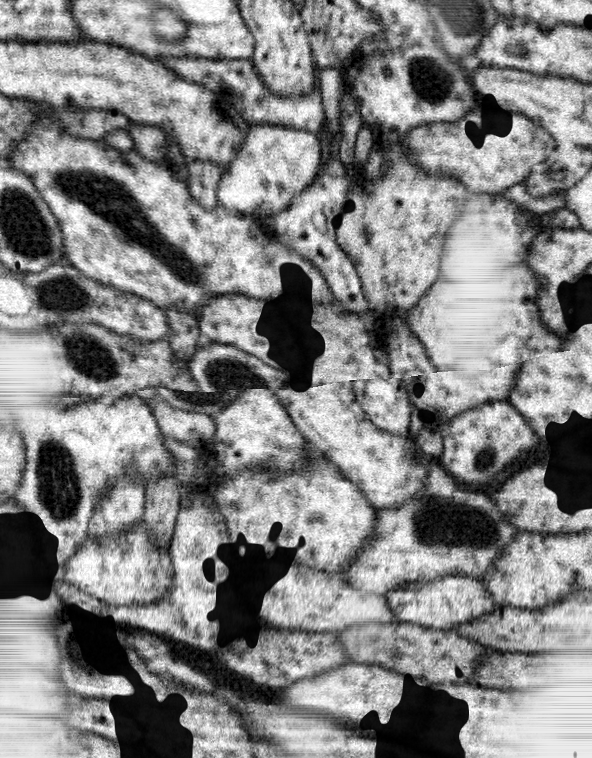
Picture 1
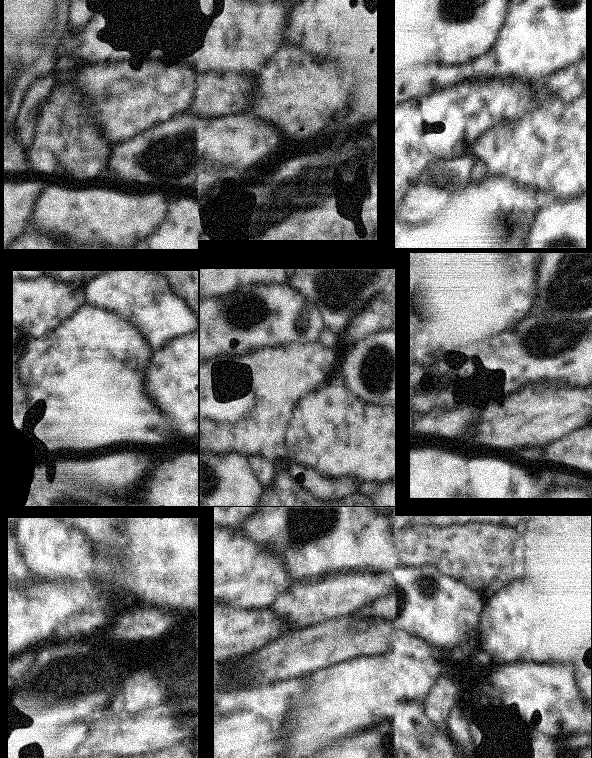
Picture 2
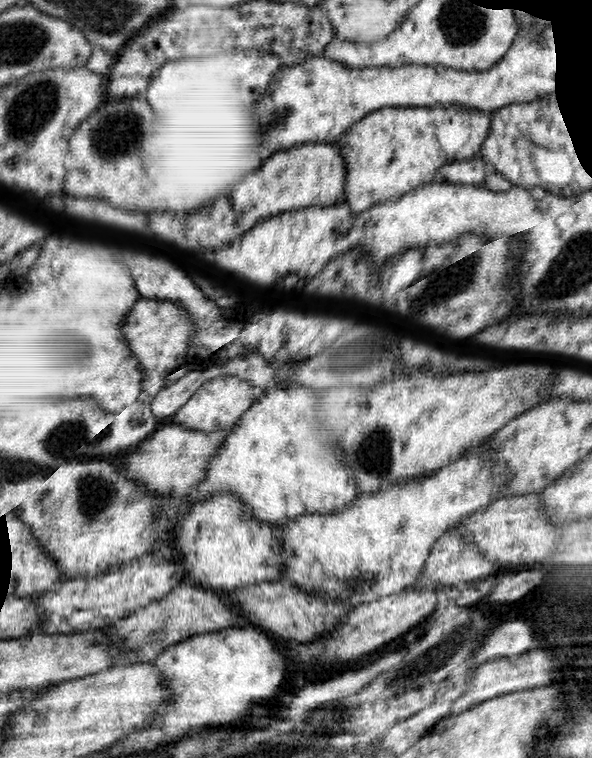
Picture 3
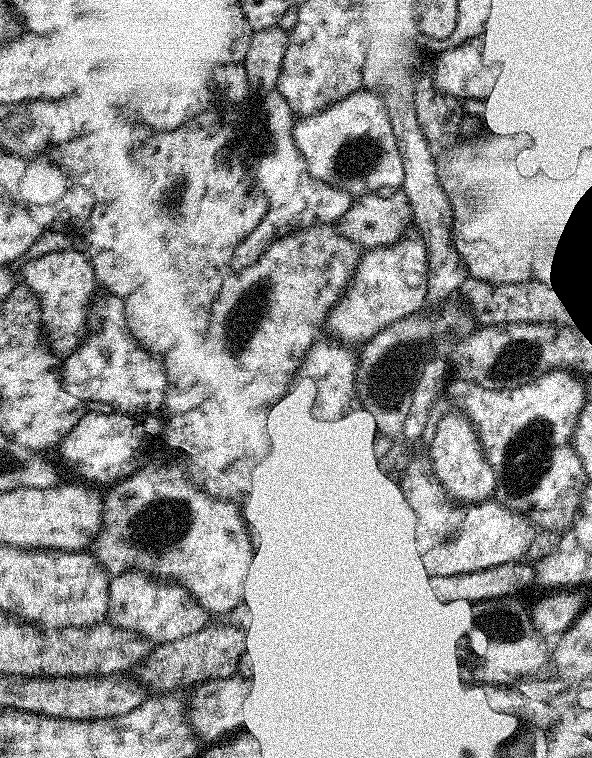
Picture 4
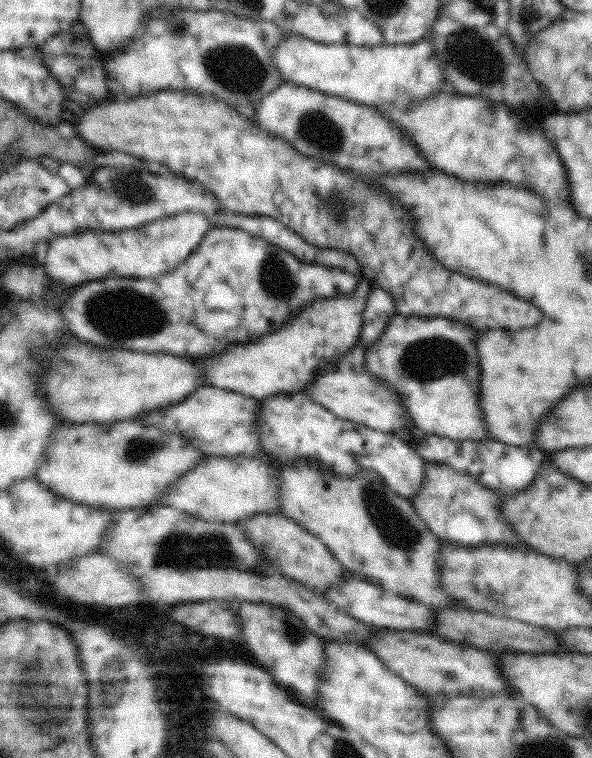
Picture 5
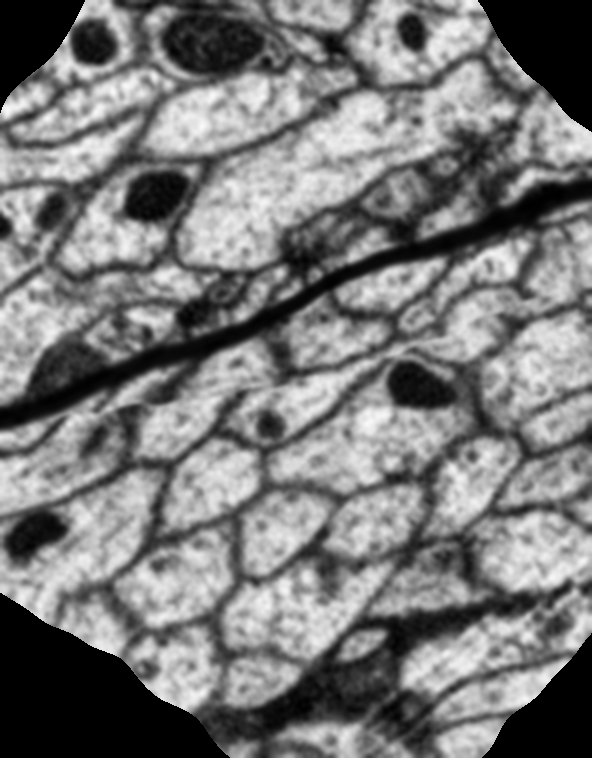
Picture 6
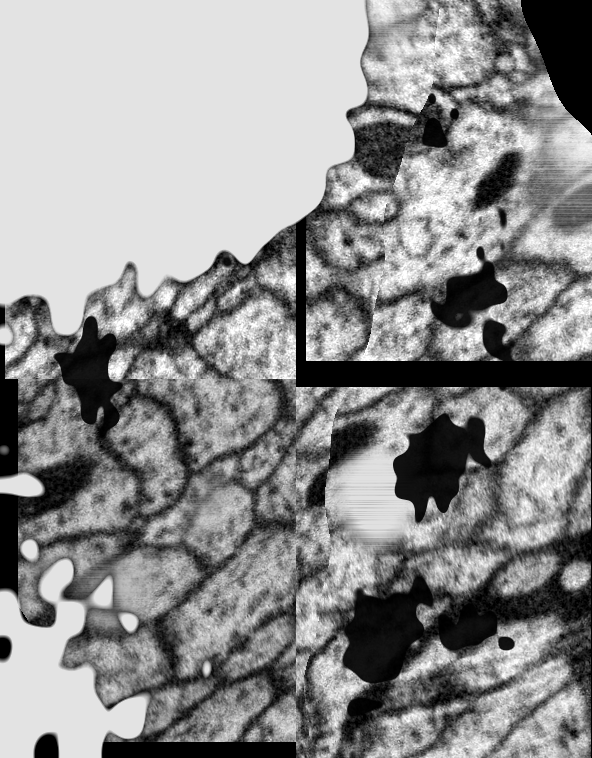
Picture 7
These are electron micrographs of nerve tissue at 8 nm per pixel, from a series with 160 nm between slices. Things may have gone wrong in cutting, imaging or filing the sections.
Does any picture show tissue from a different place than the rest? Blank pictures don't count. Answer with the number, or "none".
none

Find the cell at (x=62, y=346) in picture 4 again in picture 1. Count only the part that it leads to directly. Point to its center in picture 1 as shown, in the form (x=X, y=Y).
(x=559, y=255)

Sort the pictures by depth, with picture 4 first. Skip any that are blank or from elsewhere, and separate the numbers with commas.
4, 1, 2, 3, 7, 6, 5

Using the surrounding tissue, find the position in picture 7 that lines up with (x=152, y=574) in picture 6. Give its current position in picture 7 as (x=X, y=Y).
(x=548, y=315)

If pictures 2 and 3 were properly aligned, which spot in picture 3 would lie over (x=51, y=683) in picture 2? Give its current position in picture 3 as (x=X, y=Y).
(x=453, y=639)

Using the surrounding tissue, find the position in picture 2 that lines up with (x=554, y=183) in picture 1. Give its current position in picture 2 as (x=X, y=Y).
(x=274, y=484)

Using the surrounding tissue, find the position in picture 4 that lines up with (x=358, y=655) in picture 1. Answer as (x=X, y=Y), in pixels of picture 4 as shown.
(x=214, y=675)

